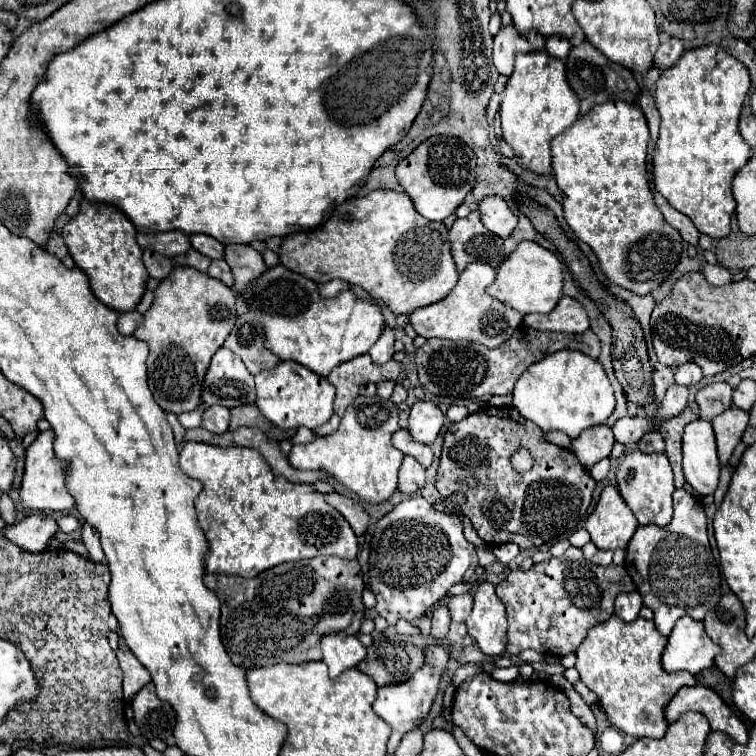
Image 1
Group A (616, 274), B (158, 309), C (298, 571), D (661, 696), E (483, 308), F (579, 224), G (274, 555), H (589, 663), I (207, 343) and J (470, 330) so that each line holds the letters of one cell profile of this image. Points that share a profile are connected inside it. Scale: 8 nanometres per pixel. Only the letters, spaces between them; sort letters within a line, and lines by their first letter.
A F
B I
C
D H
E J
G

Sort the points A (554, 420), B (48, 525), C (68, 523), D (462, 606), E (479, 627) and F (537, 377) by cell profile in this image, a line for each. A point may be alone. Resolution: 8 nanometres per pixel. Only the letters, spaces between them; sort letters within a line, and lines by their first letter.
A F
B
C
D
E

